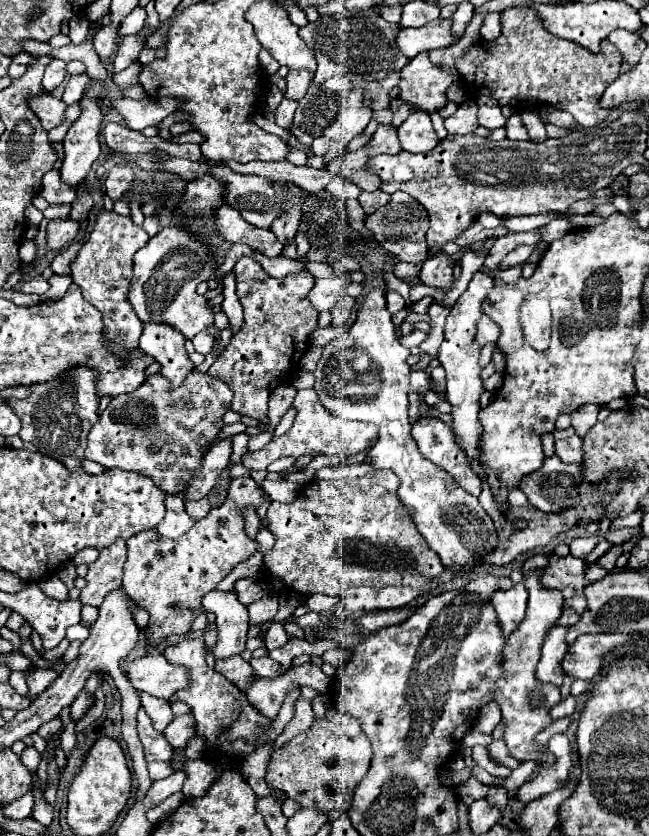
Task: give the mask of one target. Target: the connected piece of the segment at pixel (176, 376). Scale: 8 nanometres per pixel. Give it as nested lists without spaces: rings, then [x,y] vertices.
[[[144,325],[140,337],[142,353],[160,363],[160,375],[168,379],[170,391],[180,387],[186,375],[194,369],[184,343],[184,337],[180,337],[176,329],[168,329],[168,325]]]

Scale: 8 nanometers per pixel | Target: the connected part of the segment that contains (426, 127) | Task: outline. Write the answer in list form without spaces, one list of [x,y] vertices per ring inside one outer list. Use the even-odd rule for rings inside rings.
[[[414,111],[398,127],[398,139],[400,139],[402,149],[410,151],[410,153],[426,153],[438,145],[436,133],[430,123],[430,115],[420,113],[420,111]]]

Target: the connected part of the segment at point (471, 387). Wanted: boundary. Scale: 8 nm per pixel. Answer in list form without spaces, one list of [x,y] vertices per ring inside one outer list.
[[[476,273],[466,289],[466,293],[456,301],[456,305],[450,309],[446,317],[446,329],[444,329],[444,343],[440,345],[440,355],[438,361],[446,369],[446,401],[452,405],[452,431],[456,437],[456,443],[460,449],[466,453],[468,459],[482,461],[480,459],[480,441],[482,441],[482,425],[478,421],[478,411],[480,411],[480,395],[484,393],[482,379],[480,379],[480,365],[478,365],[478,355],[480,347],[474,341],[476,335],[476,323],[482,317],[482,301],[488,293],[488,289],[494,285],[494,281],[484,275]]]

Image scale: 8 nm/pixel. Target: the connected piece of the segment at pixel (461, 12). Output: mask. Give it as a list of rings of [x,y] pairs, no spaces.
[[[468,1],[458,3],[456,13],[452,15],[452,35],[454,35],[456,41],[464,35],[466,27],[468,27],[468,23],[470,23],[470,19],[472,19],[472,11],[474,11],[474,9],[472,9],[472,3],[468,3]]]

